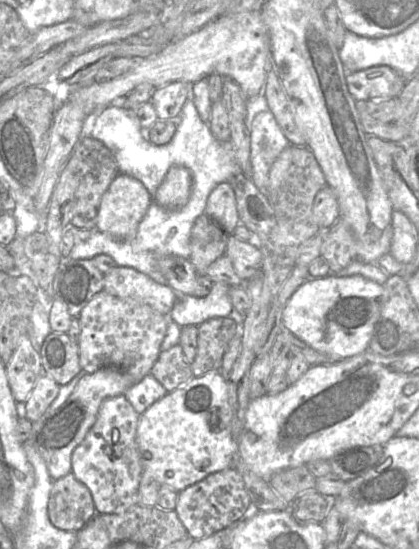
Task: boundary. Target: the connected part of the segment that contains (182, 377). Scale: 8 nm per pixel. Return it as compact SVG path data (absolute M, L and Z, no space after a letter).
M180 344L159 354L151 374L168 392L177 389L194 377Z

